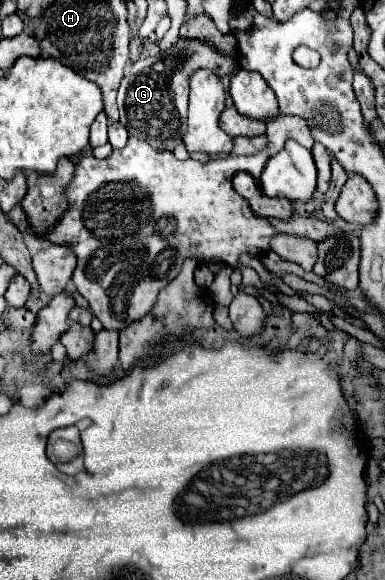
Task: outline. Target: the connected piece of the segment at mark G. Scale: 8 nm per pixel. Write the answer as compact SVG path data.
M177 39L169 49L137 59L125 69L123 83L117 93L117 105L121 113L121 123L127 127L129 135L155 145L155 149L173 151L181 143L187 131L187 99L189 99L189 79L197 69L209 69L211 73L225 77L235 69L235 57L217 51L213 45L201 39Z

